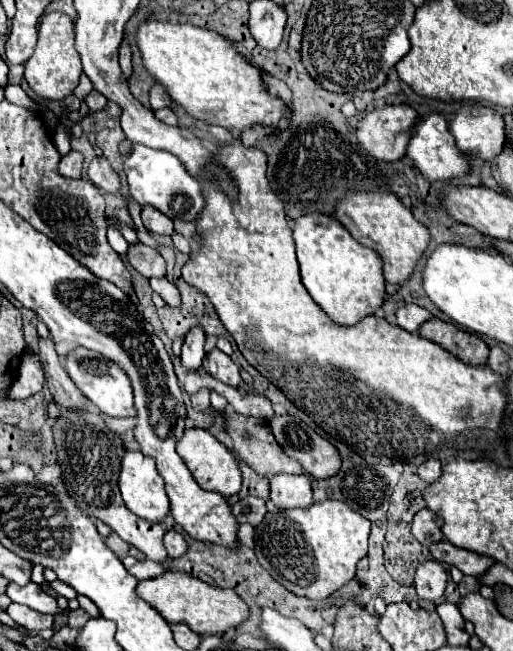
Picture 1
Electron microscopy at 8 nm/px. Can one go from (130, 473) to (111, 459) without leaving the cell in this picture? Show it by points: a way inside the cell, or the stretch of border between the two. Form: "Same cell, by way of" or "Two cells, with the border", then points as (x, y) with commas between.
Two cells, with the border (128, 451), (123, 458), (118, 481), (121, 496), (127, 508), (133, 514), (145, 518), (149, 522), (161, 523)

